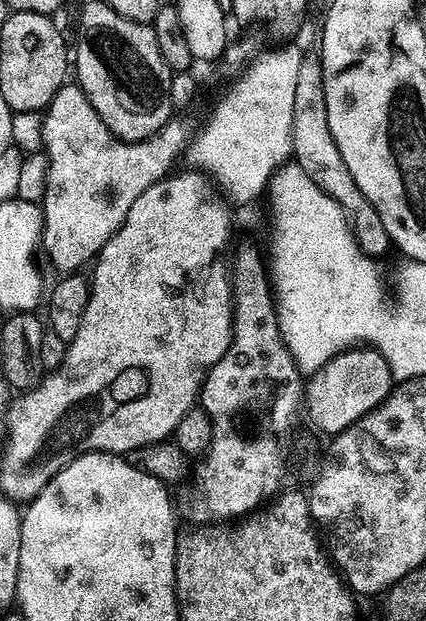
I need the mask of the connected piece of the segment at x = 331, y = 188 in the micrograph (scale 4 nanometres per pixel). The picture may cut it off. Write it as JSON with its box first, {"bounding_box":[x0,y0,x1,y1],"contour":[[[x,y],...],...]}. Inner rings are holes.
{"bounding_box":[291,56,392,259],"contour":[[[304,56],[301,72],[297,75],[297,88],[293,99],[293,131],[291,132],[291,151],[294,164],[305,171],[309,179],[322,193],[329,195],[341,207],[347,217],[347,225],[355,241],[366,257],[379,259],[386,249],[392,248],[389,235],[385,231],[385,223],[381,223],[381,215],[373,211],[373,203],[361,195],[361,187],[357,187],[353,175],[349,175],[349,167],[345,167],[345,159],[341,159],[341,151],[333,143],[329,131],[329,121],[325,115],[325,97],[323,95],[323,69],[314,56]]]}

